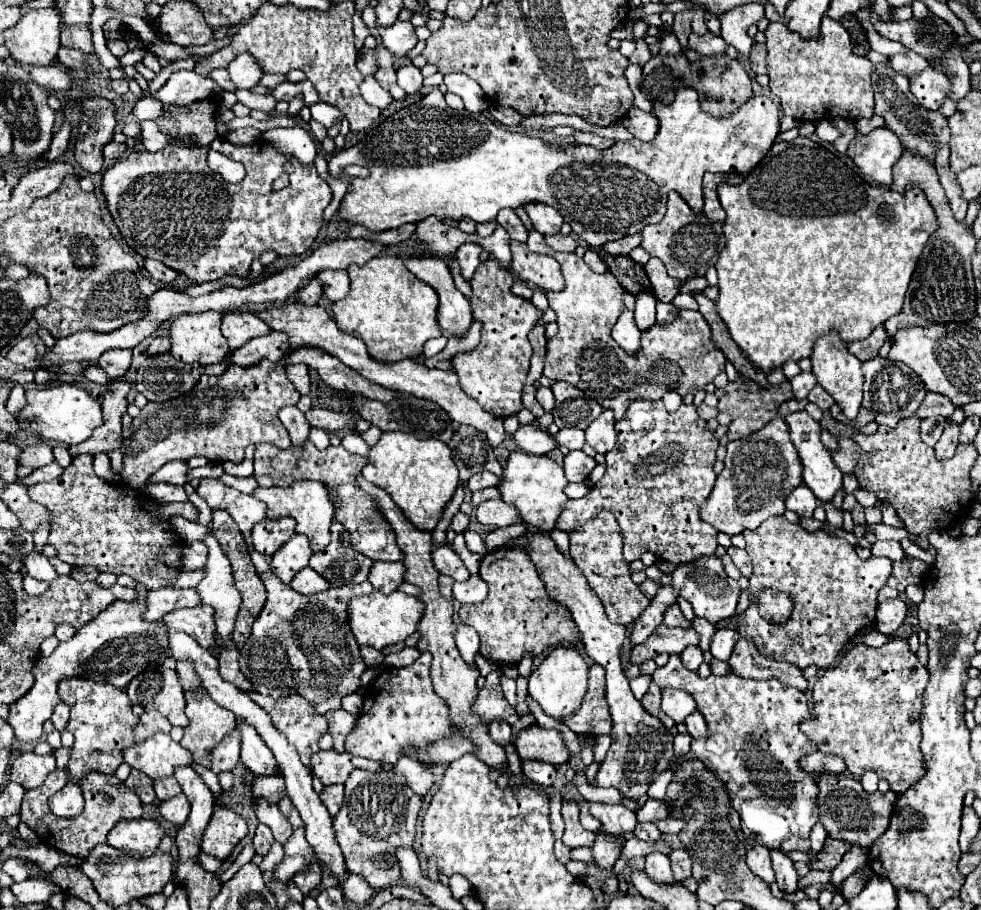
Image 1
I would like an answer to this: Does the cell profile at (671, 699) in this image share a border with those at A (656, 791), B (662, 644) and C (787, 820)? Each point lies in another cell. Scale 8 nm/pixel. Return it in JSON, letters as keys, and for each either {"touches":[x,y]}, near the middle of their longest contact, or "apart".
{"A":"apart","B":"apart","C":{"touches":[685,691]}}

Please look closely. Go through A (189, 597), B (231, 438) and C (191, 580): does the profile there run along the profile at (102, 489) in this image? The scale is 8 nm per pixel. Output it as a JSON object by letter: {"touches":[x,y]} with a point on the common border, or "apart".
{"A":{"touches":[159,589]},"B":{"touches":[129,485]},"C":{"touches":[176,576]}}

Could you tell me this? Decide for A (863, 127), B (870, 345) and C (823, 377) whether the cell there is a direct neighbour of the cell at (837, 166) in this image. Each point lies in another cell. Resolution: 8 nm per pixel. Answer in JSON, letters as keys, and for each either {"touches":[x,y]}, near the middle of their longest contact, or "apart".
{"A":"apart","B":{"touches":[867,336]},"C":{"touches":[822,335]}}

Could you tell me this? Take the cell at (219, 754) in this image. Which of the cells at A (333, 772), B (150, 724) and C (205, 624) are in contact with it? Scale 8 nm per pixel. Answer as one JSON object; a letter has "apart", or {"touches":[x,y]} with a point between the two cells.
{"A":"apart","B":"apart","C":"apart"}

